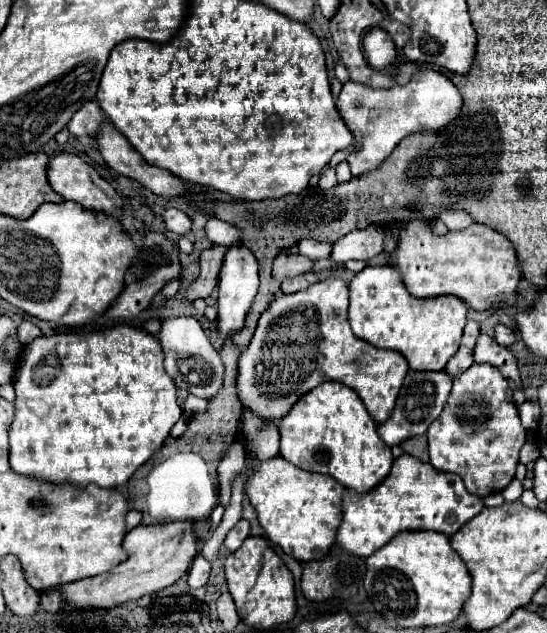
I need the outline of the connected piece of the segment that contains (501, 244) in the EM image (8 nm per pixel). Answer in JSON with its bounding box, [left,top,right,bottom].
[391,221,521,311]

